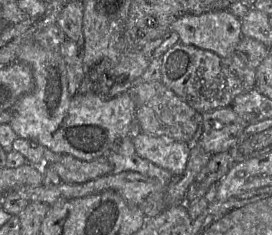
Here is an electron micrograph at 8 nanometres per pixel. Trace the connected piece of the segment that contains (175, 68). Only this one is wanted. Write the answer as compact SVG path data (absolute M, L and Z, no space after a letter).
M179 42L168 49L161 59L160 81L200 114L231 106L237 95L250 91L256 84L255 69L246 65L236 53L221 57Z

